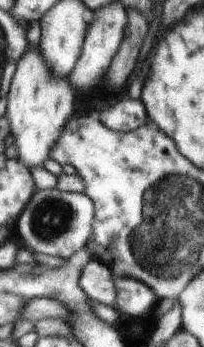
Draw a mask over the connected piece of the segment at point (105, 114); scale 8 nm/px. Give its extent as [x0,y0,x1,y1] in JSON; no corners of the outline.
[99,96,148,132]

